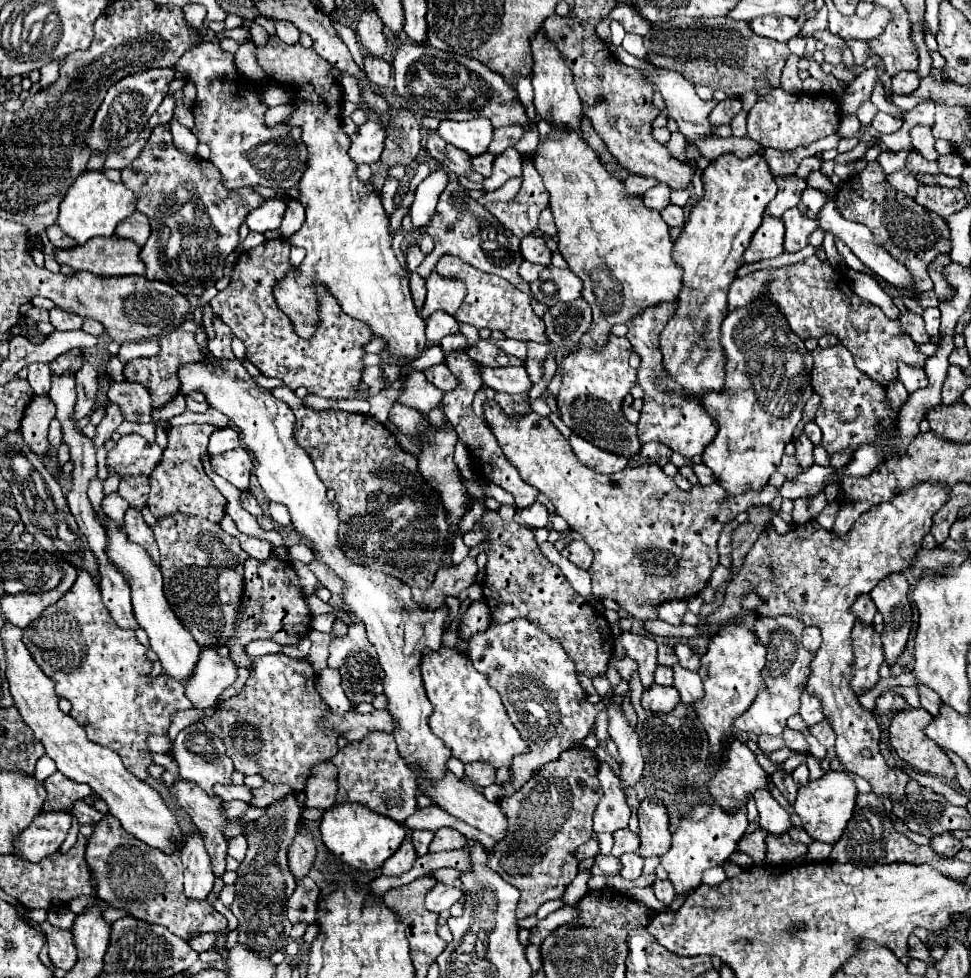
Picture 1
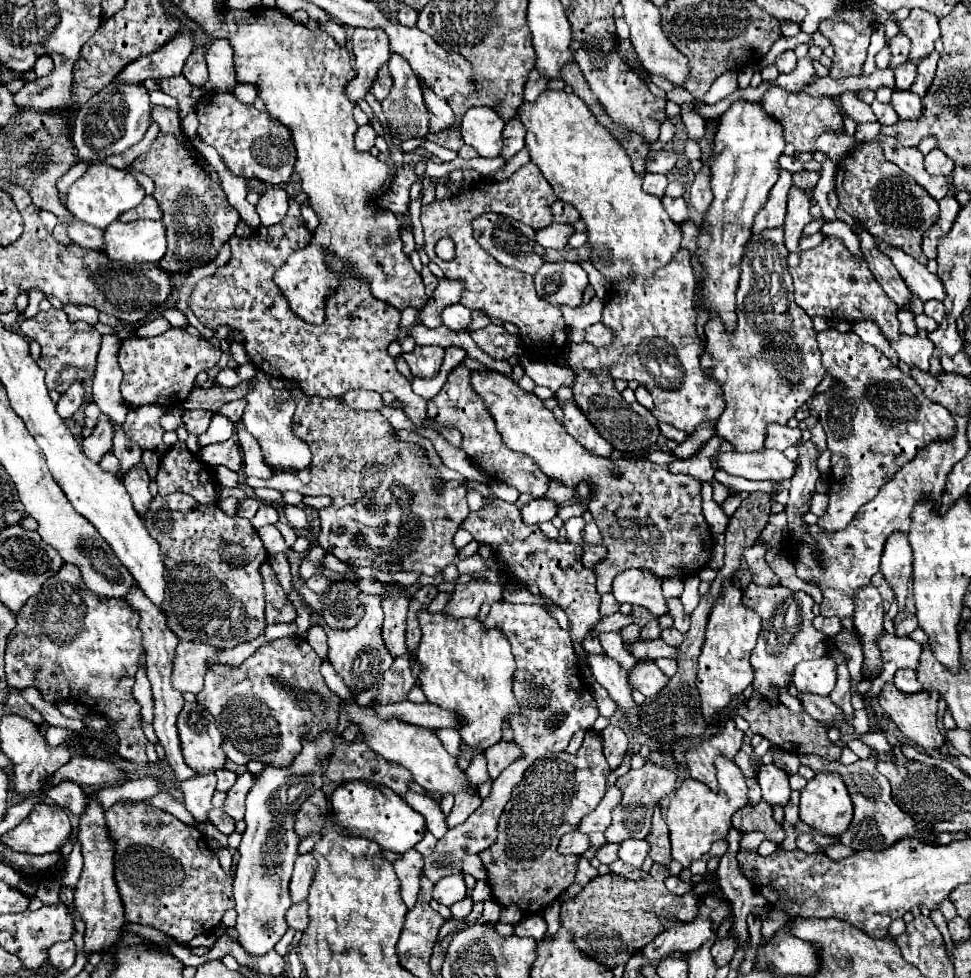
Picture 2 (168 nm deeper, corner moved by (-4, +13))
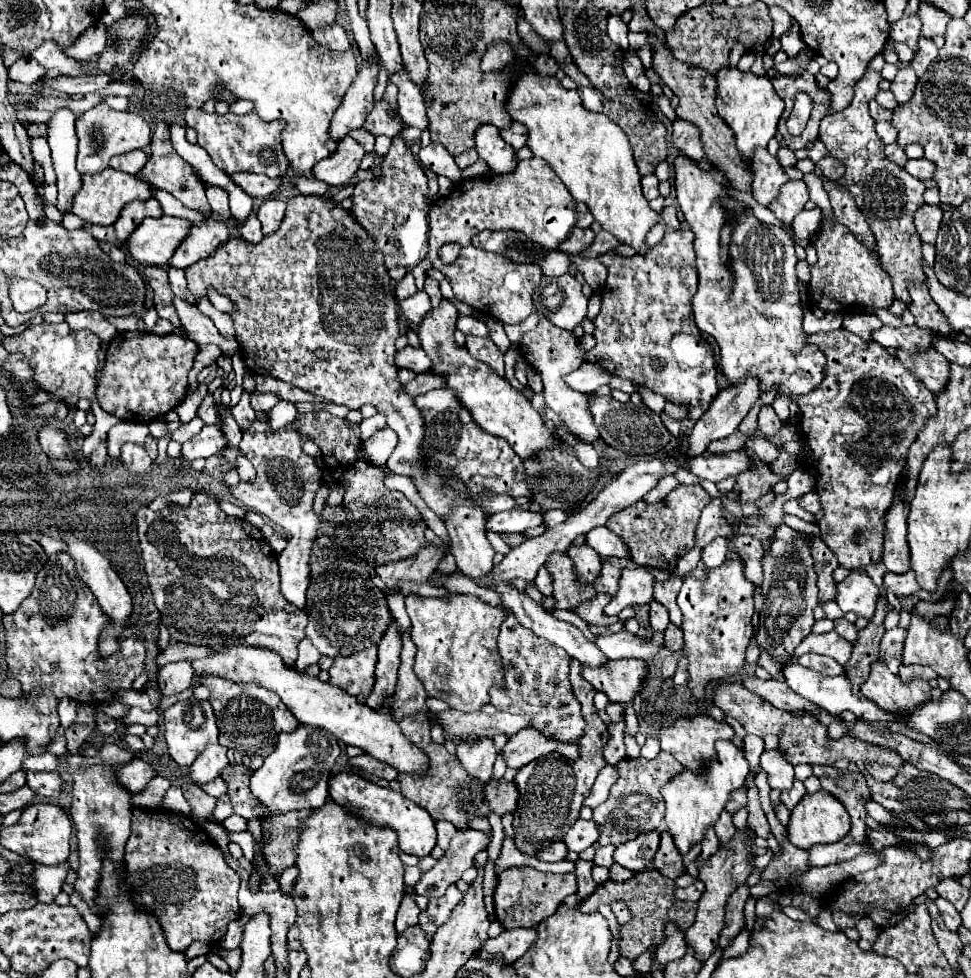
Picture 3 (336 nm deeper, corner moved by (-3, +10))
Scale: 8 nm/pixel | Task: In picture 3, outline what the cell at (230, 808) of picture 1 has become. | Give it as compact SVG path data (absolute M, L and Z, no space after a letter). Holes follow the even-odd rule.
M185 783L181 789L183 789L183 795L185 795L187 803L191 805L191 815L195 819L209 819L217 799L207 795L205 791L201 791L195 783Z

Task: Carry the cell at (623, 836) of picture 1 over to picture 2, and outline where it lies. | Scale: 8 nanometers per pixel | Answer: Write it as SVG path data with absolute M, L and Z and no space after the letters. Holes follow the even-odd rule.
M646 762L640 770L630 770L628 774L618 778L618 788L624 792L622 804L614 808L612 812L612 824L604 832L608 842L622 842L626 838L646 838L650 832L650 818L654 812L654 804L662 800L664 794L672 792L676 782L676 776L664 768L654 766L652 762Z

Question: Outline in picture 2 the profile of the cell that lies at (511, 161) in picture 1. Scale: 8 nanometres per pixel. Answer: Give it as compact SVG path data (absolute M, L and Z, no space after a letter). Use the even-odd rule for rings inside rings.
M510 120L506 122L504 128L504 146L500 152L500 158L504 158L506 162L524 148L524 136L526 136L526 128L520 120Z

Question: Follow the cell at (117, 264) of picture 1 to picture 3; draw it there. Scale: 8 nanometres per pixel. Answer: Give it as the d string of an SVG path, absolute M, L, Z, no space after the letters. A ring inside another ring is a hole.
M169 215L145 219L129 237L127 249L135 261L163 267L175 253L175 247L189 237L191 227L191 221Z

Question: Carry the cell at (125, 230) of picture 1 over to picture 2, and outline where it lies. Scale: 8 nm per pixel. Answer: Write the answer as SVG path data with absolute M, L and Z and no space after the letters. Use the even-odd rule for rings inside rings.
M146 196L142 200L142 204L130 212L124 212L120 216L122 222L134 222L134 220L160 220L162 218L162 212L158 208L158 202L152 198L152 196Z

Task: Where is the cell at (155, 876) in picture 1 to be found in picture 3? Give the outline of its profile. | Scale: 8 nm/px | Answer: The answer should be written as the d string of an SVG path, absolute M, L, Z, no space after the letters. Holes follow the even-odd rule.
M135 807L131 819L131 835L125 845L125 869L127 883L135 891L137 901L155 913L163 927L165 941L173 951L185 951L193 941L205 941L209 945L219 943L227 931L227 925L239 915L237 891L241 879L225 863L221 851L211 845L205 829L191 817L165 809L155 809L153 813L149 809Z

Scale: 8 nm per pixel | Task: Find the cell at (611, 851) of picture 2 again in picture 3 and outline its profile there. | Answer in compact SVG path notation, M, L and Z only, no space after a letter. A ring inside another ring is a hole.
M613 845L599 847L597 853L595 853L593 863L595 863L595 865L601 865L601 867L611 867L611 865L613 865L613 851L615 851Z

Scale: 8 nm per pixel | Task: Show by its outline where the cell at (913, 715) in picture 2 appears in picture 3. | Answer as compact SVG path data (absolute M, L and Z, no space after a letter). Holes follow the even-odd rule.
M879 659L871 665L869 679L861 683L861 695L875 701L887 711L907 713L931 699L931 687L927 681L921 679L903 683L901 677L893 675L887 669L885 661Z

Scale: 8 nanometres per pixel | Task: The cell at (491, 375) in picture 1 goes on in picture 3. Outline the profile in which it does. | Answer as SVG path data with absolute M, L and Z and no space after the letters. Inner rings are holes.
M583 363L577 371L565 375L565 381L569 383L569 387L573 387L575 391L581 391L585 395L597 391L603 385L609 385L613 375L609 375L609 371L601 371L601 367L597 367L595 363Z

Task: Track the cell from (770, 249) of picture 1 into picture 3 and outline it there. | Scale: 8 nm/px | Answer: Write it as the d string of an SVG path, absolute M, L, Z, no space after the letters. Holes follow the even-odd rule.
M759 147L755 151L753 157L753 197L761 203L761 205L769 205L777 195L783 183L789 181L787 173L783 171L783 167L779 165L777 157L773 157L765 147Z

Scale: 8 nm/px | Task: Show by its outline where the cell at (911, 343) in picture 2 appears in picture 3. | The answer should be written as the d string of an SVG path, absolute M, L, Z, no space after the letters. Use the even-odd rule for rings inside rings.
M883 325L881 329L875 329L871 335L873 341L877 341L885 349L903 349L903 351L925 351L931 347L933 333L925 331L917 325L909 327L889 327Z

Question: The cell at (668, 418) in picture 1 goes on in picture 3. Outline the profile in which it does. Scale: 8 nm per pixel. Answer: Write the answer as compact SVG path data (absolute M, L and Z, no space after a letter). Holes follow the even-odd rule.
M667 231L663 239L645 255L619 257L615 251L609 251L599 255L599 261L607 267L607 283L603 287L601 311L595 317L593 337L597 345L585 353L585 361L597 363L611 375L627 377L631 383L663 395L667 401L673 401L677 405L689 405L689 419L697 421L717 397L719 387L715 381L717 369L713 349L701 337L701 331L697 331L697 325L693 323L691 297L697 291L693 231Z

